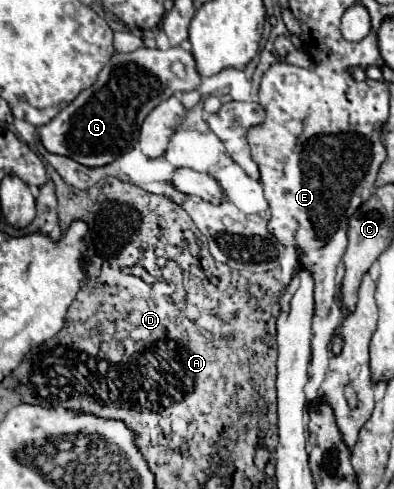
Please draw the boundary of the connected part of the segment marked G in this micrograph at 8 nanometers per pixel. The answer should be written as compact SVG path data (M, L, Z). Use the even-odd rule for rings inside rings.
M140 47L136 51L130 53L116 53L106 67L100 71L98 81L84 89L68 107L64 107L48 125L40 127L40 141L44 143L44 147L50 153L56 155L66 155L72 157L74 161L86 165L86 167L100 167L100 165L108 165L110 161L114 161L116 157L120 157L124 151L128 151L130 147L136 145L138 141L138 133L140 133L140 125L144 121L144 117L164 99L168 99L172 93L184 93L184 91L192 91L198 89L202 77L196 71L196 63L192 63L192 53L184 51L182 47L170 47L166 51L162 49L148 49L148 47ZM172 61L182 61L186 67L186 79L178 79L174 73L170 73L170 63Z

